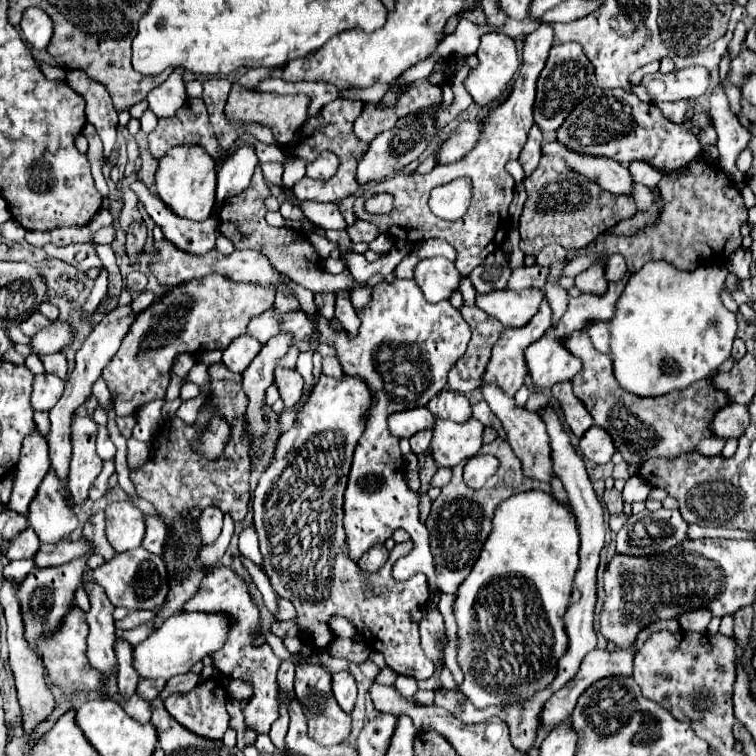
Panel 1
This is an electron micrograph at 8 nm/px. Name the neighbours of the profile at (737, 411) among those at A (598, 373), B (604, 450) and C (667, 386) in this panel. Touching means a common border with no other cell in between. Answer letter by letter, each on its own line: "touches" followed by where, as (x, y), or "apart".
A: touches (714, 415)
B: apart
C: apart

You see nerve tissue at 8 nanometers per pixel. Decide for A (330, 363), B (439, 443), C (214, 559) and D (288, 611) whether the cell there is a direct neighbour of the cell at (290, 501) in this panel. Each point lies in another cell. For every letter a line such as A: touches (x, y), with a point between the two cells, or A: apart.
A: touches (333, 376)
B: apart
C: apart
D: touches (292, 604)

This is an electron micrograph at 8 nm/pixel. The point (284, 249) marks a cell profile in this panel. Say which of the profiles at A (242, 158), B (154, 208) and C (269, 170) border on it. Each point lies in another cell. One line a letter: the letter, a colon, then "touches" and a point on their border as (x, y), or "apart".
A: touches (243, 190)
B: touches (218, 223)
C: touches (263, 176)

